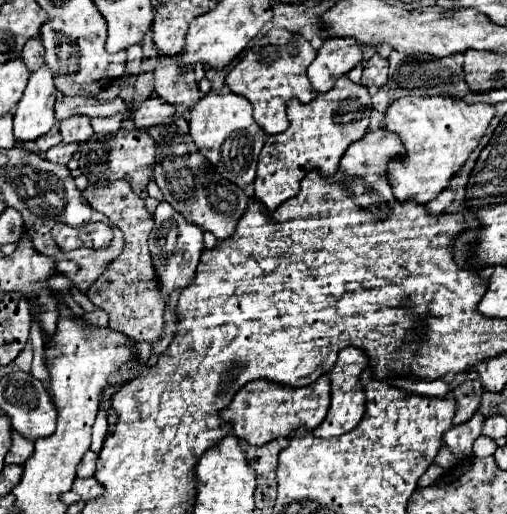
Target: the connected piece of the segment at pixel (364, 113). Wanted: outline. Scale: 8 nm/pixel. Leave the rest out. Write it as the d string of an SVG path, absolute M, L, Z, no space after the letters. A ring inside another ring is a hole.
M345 76L337 80L333 90L317 94L309 104L291 100L287 108L291 126L287 128L287 132L267 136L267 142L259 156L257 178L253 182L255 200L259 200L271 214L279 204L299 194L299 182L307 172L317 170L319 174L323 174L323 178L335 174L345 150L353 142L363 138L369 128L371 96L365 86L357 86Z

